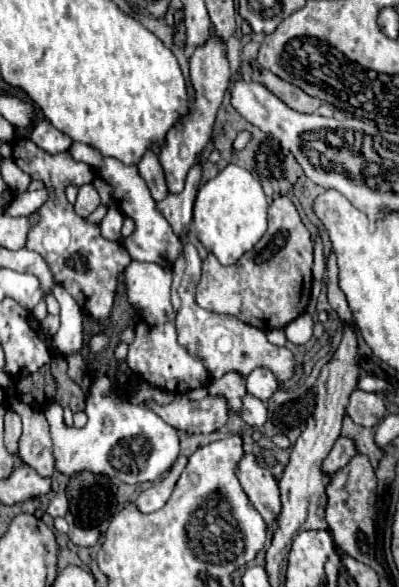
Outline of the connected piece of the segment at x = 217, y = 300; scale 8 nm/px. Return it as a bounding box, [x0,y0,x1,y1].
[196,196,312,332]

